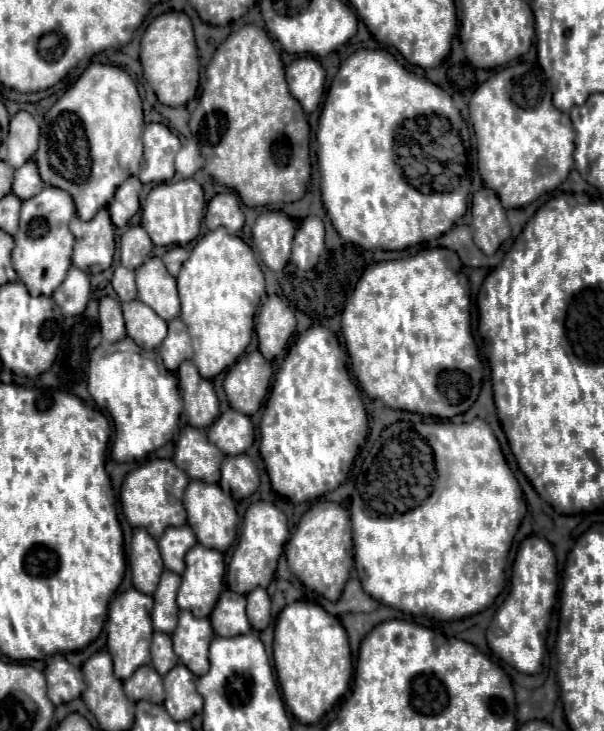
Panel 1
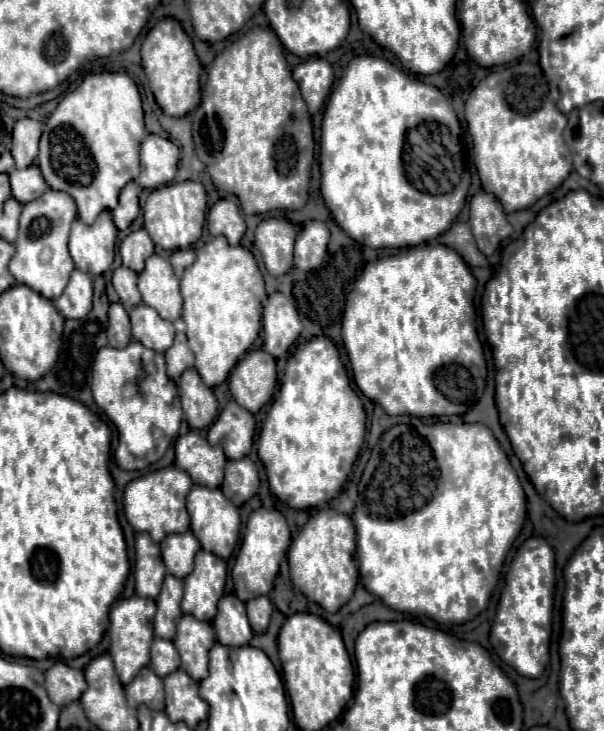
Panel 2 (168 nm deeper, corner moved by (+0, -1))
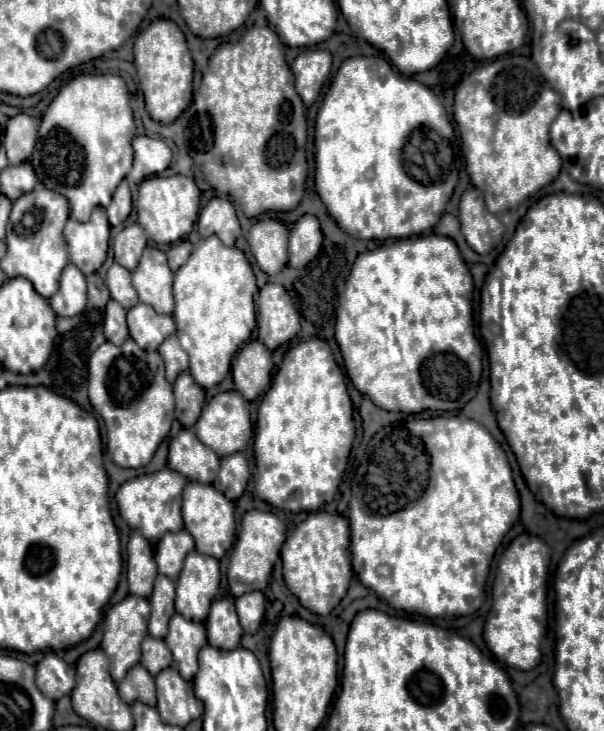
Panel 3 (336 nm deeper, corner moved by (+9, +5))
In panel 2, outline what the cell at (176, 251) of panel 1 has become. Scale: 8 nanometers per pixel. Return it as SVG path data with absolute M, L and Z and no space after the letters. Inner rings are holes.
M192 248L176 250L176 252L170 256L170 264L172 264L172 268L174 268L174 274L176 274L178 278L182 278L182 272L184 272L190 264L194 264L194 260L196 260L196 254L194 254Z

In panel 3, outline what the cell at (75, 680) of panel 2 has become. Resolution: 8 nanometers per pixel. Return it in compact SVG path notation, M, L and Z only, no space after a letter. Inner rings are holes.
M47 654L37 664L37 688L51 700L59 700L71 694L75 686L75 666L69 666L63 658Z

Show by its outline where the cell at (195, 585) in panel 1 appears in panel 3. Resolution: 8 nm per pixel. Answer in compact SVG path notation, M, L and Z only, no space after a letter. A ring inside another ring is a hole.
M189 552L185 566L177 578L175 610L195 622L207 618L211 600L219 590L219 560L199 552Z

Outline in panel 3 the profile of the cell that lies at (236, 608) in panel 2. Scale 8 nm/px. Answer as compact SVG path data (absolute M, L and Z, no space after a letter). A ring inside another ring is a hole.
M227 596L227 598L213 600L205 626L207 626L207 638L211 646L223 648L223 650L237 648L243 636L243 630L235 612L235 598Z

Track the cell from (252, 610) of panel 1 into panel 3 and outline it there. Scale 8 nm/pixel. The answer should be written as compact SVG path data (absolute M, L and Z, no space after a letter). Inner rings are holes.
M247 592L235 600L239 622L247 634L257 632L263 614L265 614L265 594L263 592Z

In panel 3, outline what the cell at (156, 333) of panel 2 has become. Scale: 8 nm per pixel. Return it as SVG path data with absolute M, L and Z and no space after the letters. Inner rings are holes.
M137 304L131 310L127 310L127 326L131 338L143 350L157 350L157 346L169 334L175 334L173 316L157 314L147 304Z

